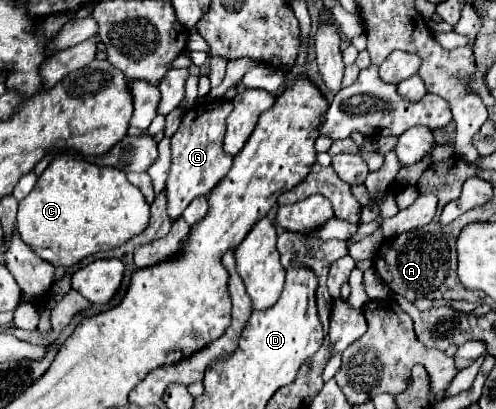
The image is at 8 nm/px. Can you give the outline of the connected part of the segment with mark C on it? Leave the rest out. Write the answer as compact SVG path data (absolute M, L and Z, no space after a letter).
M64 150L54 156L48 168L38 178L34 190L18 206L18 232L26 244L38 252L44 260L50 260L54 266L72 266L82 258L116 248L136 236L146 228L150 218L150 206L146 204L142 192L126 180L126 174L114 166L96 166L88 164L78 152Z

